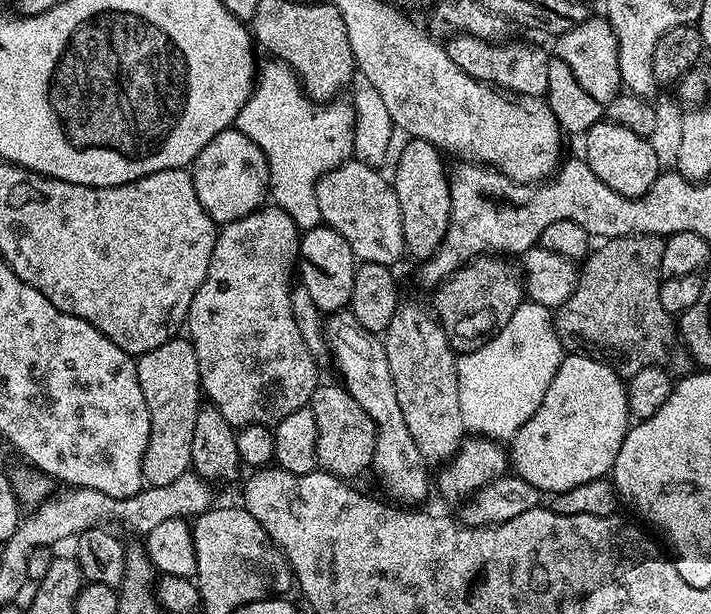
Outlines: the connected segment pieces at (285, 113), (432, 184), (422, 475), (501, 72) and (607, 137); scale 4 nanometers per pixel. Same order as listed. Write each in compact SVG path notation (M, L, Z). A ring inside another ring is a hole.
M268 58L259 65L252 96L239 111L235 127L246 134L267 158L269 195L290 214L301 231L321 225L317 182L323 175L353 157L355 108L346 98L317 104L304 91L299 77L284 61Z
M415 138L400 152L396 160L396 178L394 185L401 207L402 232L405 234L407 255L413 256L416 262L423 262L438 250L450 222L450 186L448 185L449 169L444 168L445 157L441 149L430 142Z
M350 310L331 313L325 319L324 325L325 341L330 356L332 352L336 366L342 374L343 387L376 424L373 473L376 472L394 499L405 500L408 503L405 505L408 506L423 505L420 503L427 498L428 490L430 492L432 488L430 476L428 480L430 470L406 427L383 339L377 333L366 330Z
M456 34L447 41L448 57L458 70L466 70L475 80L491 84L497 90L515 94L520 98L540 98L547 93L547 70L549 53L535 48L532 44L508 44L497 46L487 40L479 40L476 36Z
M607 118L593 125L582 136L584 152L582 159L610 186L610 190L618 190L623 196L641 196L654 186L654 182L660 177L662 171L662 156L655 152L649 137L639 136L625 126L614 124Z

